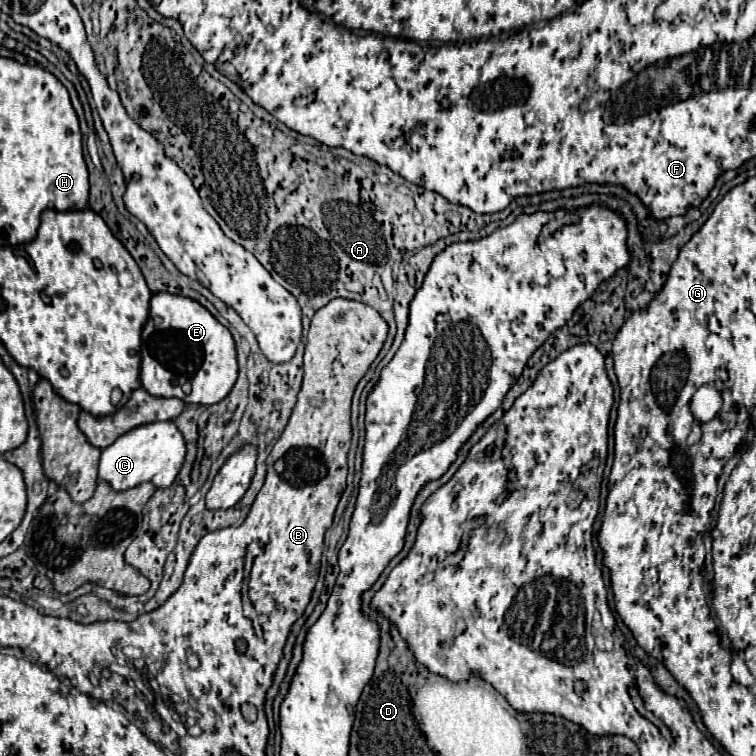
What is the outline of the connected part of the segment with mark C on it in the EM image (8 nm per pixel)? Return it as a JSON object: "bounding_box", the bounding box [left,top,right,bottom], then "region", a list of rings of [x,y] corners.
{"bounding_box":[99,421,185,491],"region":[[[173,421],[149,423],[131,429],[119,437],[111,447],[101,451],[99,479],[109,483],[115,491],[127,491],[141,483],[151,481],[159,489],[167,489],[175,483],[185,461],[185,439]]]}

